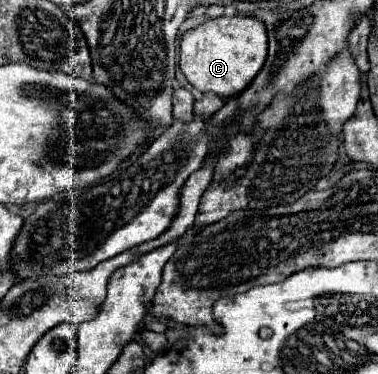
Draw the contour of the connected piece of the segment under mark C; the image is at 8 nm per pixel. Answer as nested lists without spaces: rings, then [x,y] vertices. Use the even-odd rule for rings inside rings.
[[[219,16],[205,20],[181,36],[179,66],[185,78],[199,92],[213,92],[231,98],[257,76],[267,58],[267,28],[253,16]]]

